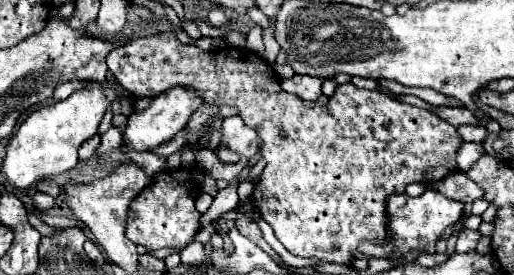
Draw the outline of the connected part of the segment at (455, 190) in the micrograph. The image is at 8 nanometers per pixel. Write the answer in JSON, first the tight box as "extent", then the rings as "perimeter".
{"extent":[436,172,482,216],"perimeter":[[[452,172],[448,174],[446,178],[438,180],[436,182],[436,188],[446,196],[446,198],[452,198],[452,200],[458,200],[458,202],[464,202],[464,214],[469,216],[470,206],[474,200],[482,198],[482,190],[480,186],[472,184],[472,180],[466,178],[466,174],[462,172]]]}

